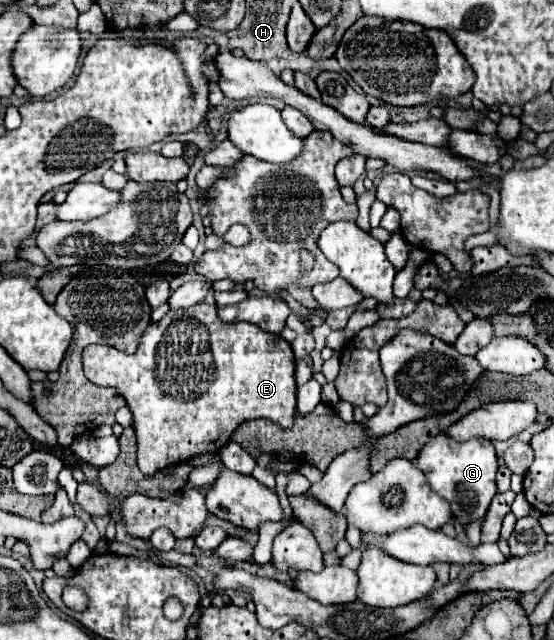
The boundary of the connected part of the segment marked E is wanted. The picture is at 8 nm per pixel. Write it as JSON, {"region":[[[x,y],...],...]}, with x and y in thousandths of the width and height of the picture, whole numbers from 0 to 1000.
{"region":[[[354,475],[329,484],[307,484],[289,503],[274,503],[264,513],[249,547],[238,556],[227,556],[206,541],[155,541],[148,550],[148,569],[162,597],[206,603],[227,622],[249,684],[249,728],[260,741],[278,741],[354,709],[397,706],[415,691],[422,669],[444,656],[480,653],[498,659],[505,669],[523,669],[531,659],[534,569],[523,538],[509,525],[473,519],[451,503],[397,503],[390,478]]]}

